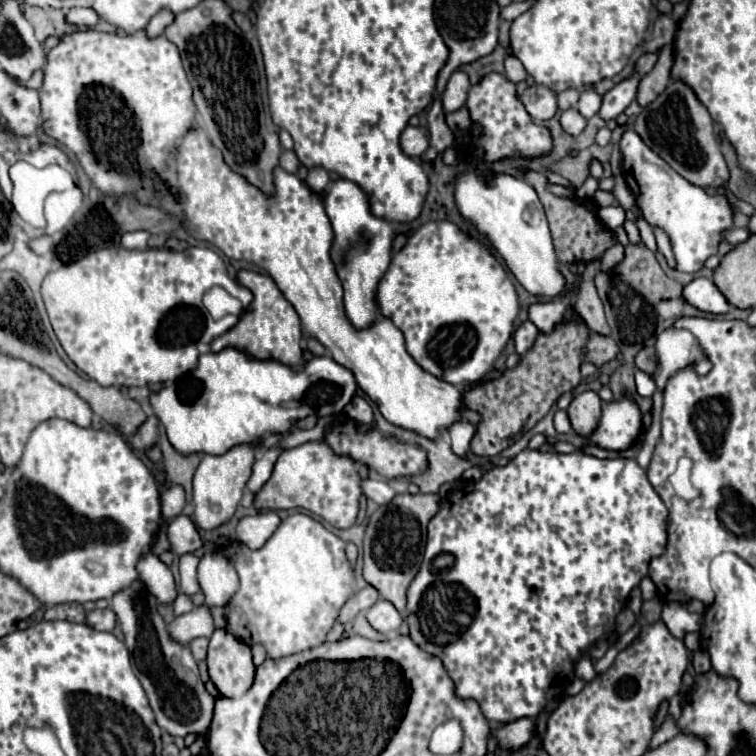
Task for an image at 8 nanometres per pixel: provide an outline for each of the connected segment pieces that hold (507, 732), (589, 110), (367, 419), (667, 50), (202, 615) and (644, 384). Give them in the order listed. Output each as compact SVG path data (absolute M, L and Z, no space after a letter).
M517 719L513 723L507 723L507 725L493 729L493 735L499 739L501 747L515 751L531 739L533 723L531 723L531 719Z
M587 87L587 89L581 93L581 97L579 97L577 109L579 109L579 113L581 113L585 119L589 119L589 117L593 117L593 115L599 111L601 101L603 101L603 97L601 97L593 87Z
M355 397L355 399L351 399L351 403L343 409L343 413L345 413L347 417L351 417L351 419L363 423L363 425L373 423L373 411L371 411L369 403L367 403L363 397Z
M665 45L661 51L659 51L659 61L657 65L641 77L639 81L639 87L637 87L637 103L641 107L647 107L647 103L655 101L667 87L669 83L669 71L671 71L671 65L673 65L673 45Z
M199 605L193 611L179 615L169 625L171 637L179 643L189 643L195 637L209 637L215 629L217 627L215 627L215 621L213 621L213 613L207 605Z
M639 369L635 371L635 385L637 385L637 393L641 397L651 397L655 393L655 381L647 373L643 373Z

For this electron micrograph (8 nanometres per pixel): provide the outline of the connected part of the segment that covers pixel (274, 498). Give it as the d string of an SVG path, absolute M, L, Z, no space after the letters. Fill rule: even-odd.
M311 441L281 451L271 479L255 495L255 509L257 511L305 509L325 519L337 529L349 529L355 525L361 505L359 483L361 477L351 457L333 453L325 441Z

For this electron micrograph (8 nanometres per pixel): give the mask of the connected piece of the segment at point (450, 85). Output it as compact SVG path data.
M455 71L449 77L445 93L443 93L443 109L445 111L457 111L457 109L461 109L465 105L469 87L471 87L471 83L469 83L467 73L465 71Z

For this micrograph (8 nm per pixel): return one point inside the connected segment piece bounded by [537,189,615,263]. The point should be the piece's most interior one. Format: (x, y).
(574, 226)

